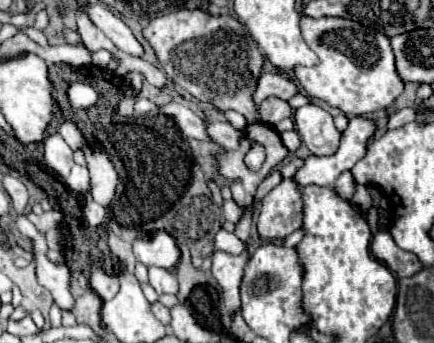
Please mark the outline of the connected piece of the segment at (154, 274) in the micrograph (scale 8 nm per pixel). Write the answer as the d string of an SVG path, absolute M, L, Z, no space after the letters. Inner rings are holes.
M148 267L148 281L158 293L176 293L178 291L178 279L168 269Z

